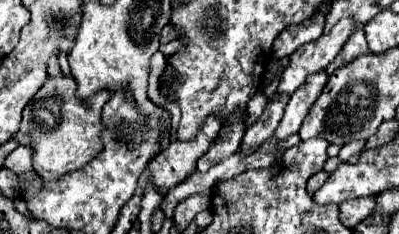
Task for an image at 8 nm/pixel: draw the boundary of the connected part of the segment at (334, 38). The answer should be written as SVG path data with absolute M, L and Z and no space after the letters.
M342 18L328 34L322 34L318 40L302 44L292 56L288 68L282 72L278 92L292 94L304 80L306 76L324 70L342 50L344 42L348 36L354 32L354 20L352 18Z

